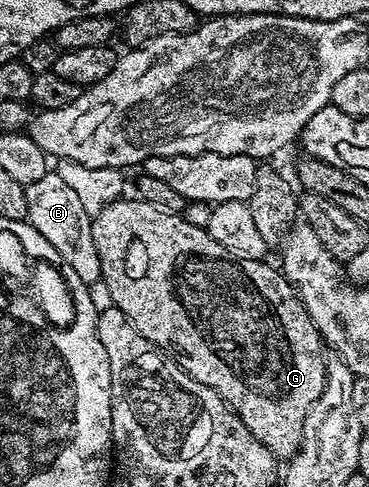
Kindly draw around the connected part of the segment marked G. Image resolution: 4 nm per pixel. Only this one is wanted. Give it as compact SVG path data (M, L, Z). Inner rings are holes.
M123 197L108 205L90 220L92 225L92 241L96 241L96 253L100 253L100 269L102 270L101 282L105 283L108 293L112 293L112 301L115 307L119 307L126 314L137 331L148 341L152 341L165 351L183 371L187 371L200 385L208 385L230 406L236 414L248 425L248 433L256 437L266 448L271 451L275 459L289 461L300 449L304 437L304 419L308 417L308 411L324 393L324 381L326 380L327 352L322 352L324 340L314 327L310 314L302 303L302 298L294 290L294 286L288 282L277 266L269 267L269 262L260 259L240 259L220 241L210 236L210 232L204 228L190 225L181 214L173 211L162 211L156 205L145 203L137 197Z

